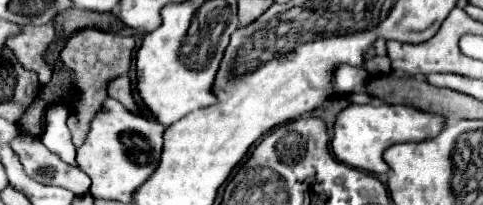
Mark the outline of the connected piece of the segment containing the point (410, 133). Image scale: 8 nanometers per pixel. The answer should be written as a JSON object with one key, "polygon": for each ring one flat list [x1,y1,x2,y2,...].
{"polygon":[[351,104,347,106,335,122,333,128,333,140,331,148,333,154,359,170,367,170,373,174,385,174,389,170,387,162,383,160,383,152,397,142,419,142,419,140,431,140,441,132,445,124,443,116,427,114,423,110,415,110,413,106,403,104]]}

